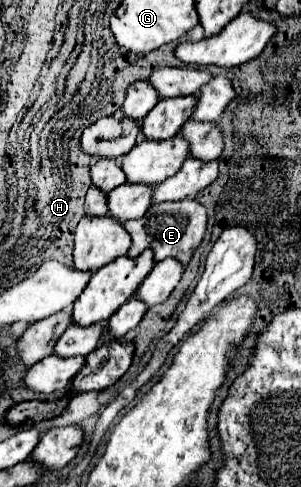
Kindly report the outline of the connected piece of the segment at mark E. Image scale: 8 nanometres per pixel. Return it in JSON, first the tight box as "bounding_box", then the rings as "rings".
{"bounding_box":[125,198,207,266],"rings":[[[191,198],[185,200],[177,200],[177,202],[161,202],[161,204],[153,204],[143,218],[139,220],[127,220],[125,230],[131,234],[133,238],[133,246],[129,250],[129,256],[135,258],[139,256],[145,248],[151,248],[155,252],[155,260],[165,260],[167,256],[177,256],[177,260],[181,260],[181,264],[187,266],[187,262],[191,260],[193,252],[199,248],[203,236],[205,236],[205,228],[207,228],[207,212],[205,208]]]}

